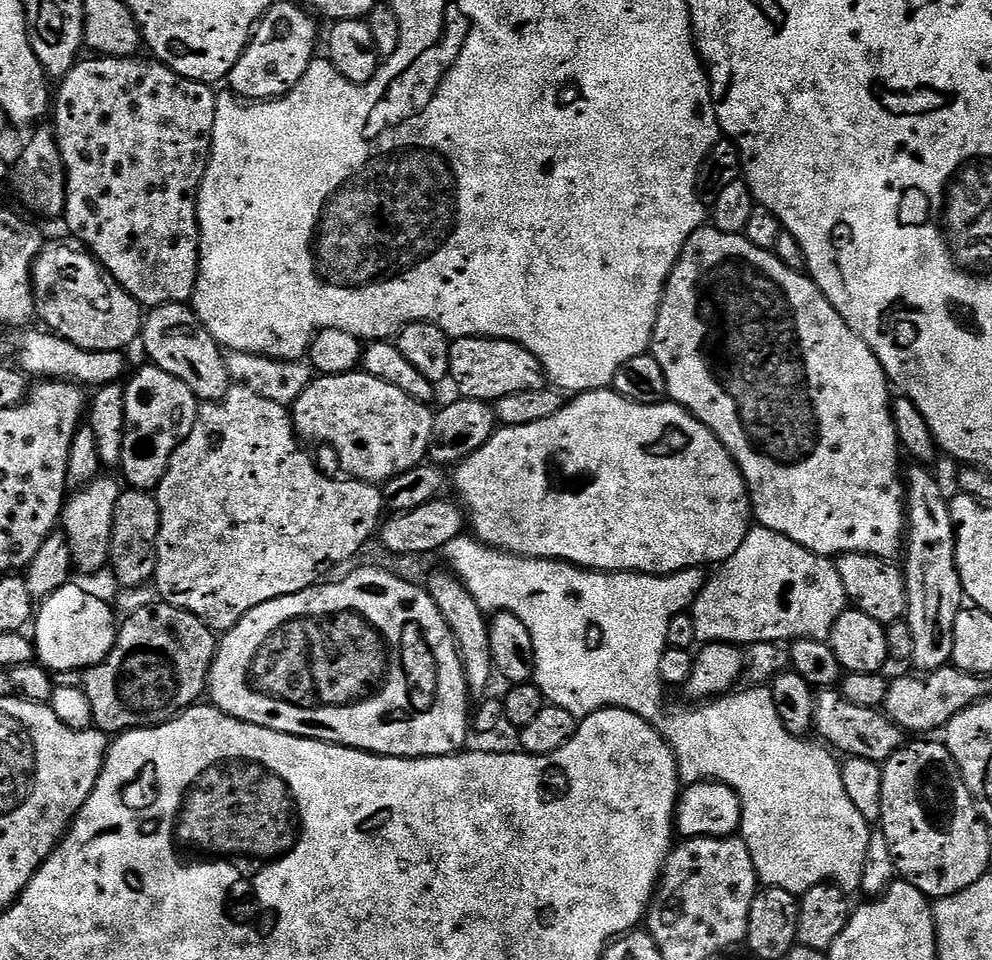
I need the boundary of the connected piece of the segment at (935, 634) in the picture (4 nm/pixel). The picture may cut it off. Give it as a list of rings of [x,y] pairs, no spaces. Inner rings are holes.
[[[912,466],[906,472],[906,551],[902,556],[908,595],[906,623],[914,644],[910,664],[920,674],[952,664],[954,622],[958,622],[960,609],[966,604],[956,565],[956,528],[952,524],[950,500],[928,471],[924,466]]]

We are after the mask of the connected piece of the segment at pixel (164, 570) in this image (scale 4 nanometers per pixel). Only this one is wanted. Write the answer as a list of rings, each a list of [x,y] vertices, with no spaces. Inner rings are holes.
[[[233,386],[220,400],[204,402],[197,410],[197,421],[194,428],[172,456],[168,469],[161,482],[154,489],[154,495],[160,511],[160,529],[156,543],[156,574],[154,588],[163,603],[186,610],[194,614],[203,624],[217,633],[229,632],[254,606],[262,606],[262,602],[282,598],[286,594],[298,594],[312,587],[321,579],[323,572],[331,570],[335,564],[344,564],[352,560],[364,548],[368,539],[377,535],[385,515],[386,501],[383,491],[377,485],[366,480],[331,480],[316,469],[312,456],[303,448],[301,437],[292,424],[292,413],[278,402],[270,402],[270,398],[262,398],[254,390],[245,386]]]

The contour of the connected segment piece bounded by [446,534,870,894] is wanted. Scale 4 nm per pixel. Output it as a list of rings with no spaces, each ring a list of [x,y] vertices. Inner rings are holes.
[[[461,534],[449,542],[446,555],[452,559],[451,571],[468,587],[468,593],[478,602],[478,606],[486,614],[509,612],[518,618],[530,630],[534,638],[534,650],[536,651],[536,675],[534,683],[544,694],[544,699],[553,708],[570,710],[577,718],[583,718],[594,714],[603,708],[621,708],[638,714],[643,720],[648,721],[660,737],[672,747],[672,753],[676,759],[676,769],[680,771],[681,781],[685,785],[696,784],[700,781],[712,781],[718,784],[730,786],[740,799],[740,805],[744,811],[744,823],[742,825],[742,838],[752,855],[754,870],[759,883],[769,888],[781,888],[793,894],[803,894],[819,884],[833,883],[837,888],[843,888],[845,893],[855,893],[862,882],[862,870],[866,866],[866,850],[870,835],[870,821],[862,818],[846,795],[846,786],[842,786],[842,774],[837,757],[827,747],[819,743],[811,744],[811,739],[801,738],[790,734],[782,722],[782,718],[776,709],[776,703],[772,697],[772,689],[768,686],[748,686],[745,692],[737,691],[719,697],[718,702],[704,702],[691,712],[688,708],[664,708],[664,692],[666,685],[661,682],[658,674],[658,662],[662,658],[664,649],[668,647],[667,631],[670,622],[676,615],[687,613],[695,603],[697,596],[705,586],[706,572],[704,568],[687,568],[681,572],[675,572],[673,576],[647,576],[645,572],[594,572],[576,567],[575,564],[565,564],[563,560],[536,560],[533,556],[514,556],[510,552],[501,552],[499,548],[490,548],[487,544],[468,534]]]

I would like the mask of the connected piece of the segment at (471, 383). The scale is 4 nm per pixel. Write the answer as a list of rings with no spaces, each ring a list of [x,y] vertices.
[[[462,336],[452,340],[450,346],[450,370],[448,371],[451,383],[456,383],[456,388],[461,397],[465,400],[486,400],[495,402],[506,398],[506,394],[518,394],[522,390],[534,390],[535,388],[543,388],[546,384],[544,368],[538,362],[538,358],[534,354],[530,354],[530,350],[526,350],[521,344],[515,344],[513,340],[494,340],[486,336]]]

